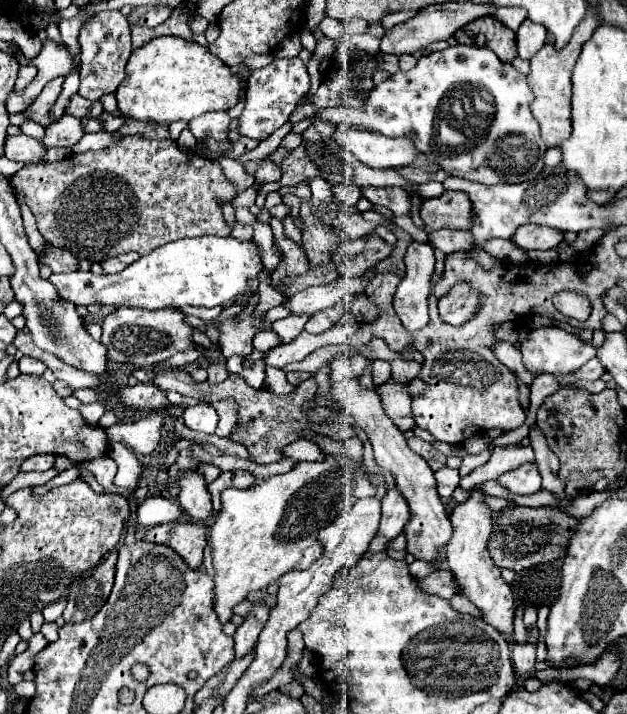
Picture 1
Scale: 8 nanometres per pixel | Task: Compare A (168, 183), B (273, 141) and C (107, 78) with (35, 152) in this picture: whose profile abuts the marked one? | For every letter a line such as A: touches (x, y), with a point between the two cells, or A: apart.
A: touches (35, 164)
B: apart
C: apart

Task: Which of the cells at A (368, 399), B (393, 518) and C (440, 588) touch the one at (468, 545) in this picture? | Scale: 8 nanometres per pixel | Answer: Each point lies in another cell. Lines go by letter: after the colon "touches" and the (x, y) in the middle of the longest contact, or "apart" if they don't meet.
A: touches (452, 533)
B: apart
C: touches (454, 578)

